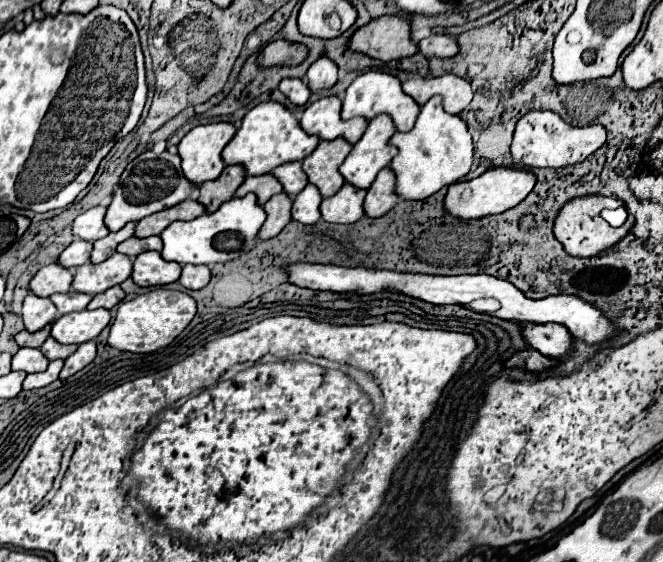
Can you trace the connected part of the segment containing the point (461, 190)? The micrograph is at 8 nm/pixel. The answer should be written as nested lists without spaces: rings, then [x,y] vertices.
[[[494,167],[472,181],[450,185],[444,197],[444,211],[458,219],[480,219],[486,215],[498,215],[506,209],[516,207],[532,191],[534,183],[536,183],[536,177],[530,171]]]

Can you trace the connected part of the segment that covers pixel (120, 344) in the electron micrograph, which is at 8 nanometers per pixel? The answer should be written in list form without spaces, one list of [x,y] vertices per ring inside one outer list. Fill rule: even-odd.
[[[154,287],[148,293],[136,295],[130,301],[122,301],[118,305],[116,319],[110,327],[108,343],[116,349],[132,351],[132,353],[152,353],[166,345],[170,345],[184,327],[196,315],[196,301],[182,291],[168,289],[168,287]]]

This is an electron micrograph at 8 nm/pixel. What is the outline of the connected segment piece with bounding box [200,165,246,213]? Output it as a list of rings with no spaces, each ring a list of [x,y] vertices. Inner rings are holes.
[[[228,165],[218,179],[204,181],[200,185],[200,203],[206,205],[206,211],[220,209],[222,203],[234,197],[240,183],[246,179],[244,165]]]

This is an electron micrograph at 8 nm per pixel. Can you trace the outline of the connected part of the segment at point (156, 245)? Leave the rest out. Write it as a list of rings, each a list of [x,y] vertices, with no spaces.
[[[132,235],[130,239],[126,239],[126,241],[122,241],[122,243],[118,245],[118,251],[130,255],[132,259],[134,259],[136,255],[140,255],[142,251],[148,251],[148,249],[160,251],[160,249],[162,249],[162,239],[160,239],[158,235],[152,235],[152,237],[134,237],[134,235]]]

